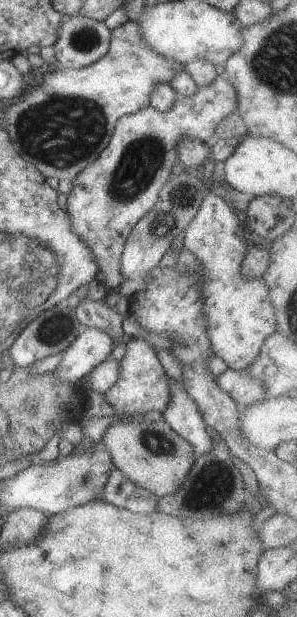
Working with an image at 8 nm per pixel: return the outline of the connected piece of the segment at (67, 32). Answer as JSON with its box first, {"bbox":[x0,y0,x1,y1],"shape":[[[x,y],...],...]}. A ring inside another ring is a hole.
{"bbox":[53,16,111,69],"shape":[[[75,16],[63,19],[58,40],[53,44],[56,66],[77,69],[102,58],[111,43],[111,30],[104,21]]]}

